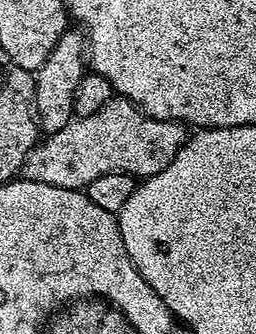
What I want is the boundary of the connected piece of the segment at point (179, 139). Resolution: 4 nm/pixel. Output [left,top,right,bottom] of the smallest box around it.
[20,97,187,191]

